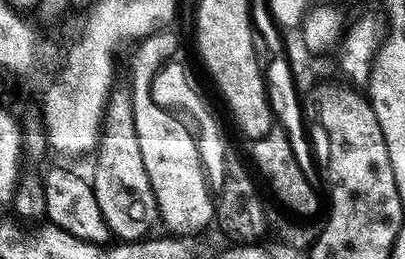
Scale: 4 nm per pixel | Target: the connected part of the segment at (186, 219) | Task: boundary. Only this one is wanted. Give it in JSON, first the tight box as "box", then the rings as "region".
{"box":[131,30,214,234],"region":[[[157,30],[131,49],[132,52],[132,109],[134,110],[134,130],[138,134],[138,146],[142,149],[142,163],[146,166],[146,174],[150,174],[150,186],[154,190],[156,205],[160,211],[160,220],[167,231],[172,234],[192,234],[200,232],[214,220],[214,192],[209,187],[208,177],[202,158],[196,157],[196,148],[192,148],[192,140],[188,140],[188,132],[176,124],[176,120],[168,120],[160,108],[152,108],[152,100],[148,100],[148,72],[156,68],[157,61],[165,57],[165,53],[176,56],[180,40],[169,30]]]}

